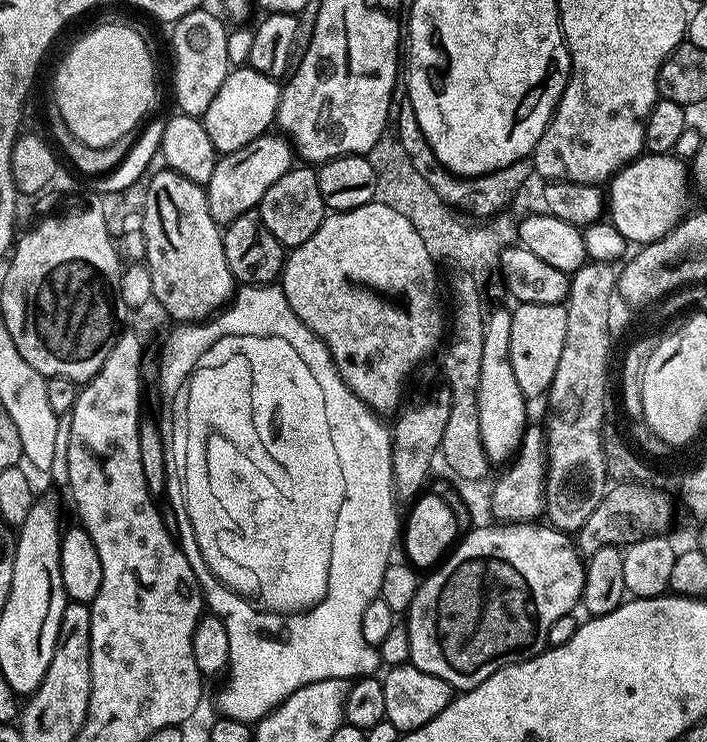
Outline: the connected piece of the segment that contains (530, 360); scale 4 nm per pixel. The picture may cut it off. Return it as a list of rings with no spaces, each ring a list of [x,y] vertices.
[[[521,304],[512,308],[510,322],[510,366],[514,368],[514,379],[518,382],[518,390],[522,390],[525,398],[543,397],[554,382],[555,370],[566,345],[567,310],[564,304]]]

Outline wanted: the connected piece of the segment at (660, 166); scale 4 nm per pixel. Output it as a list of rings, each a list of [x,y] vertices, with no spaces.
[[[641,154],[620,169],[607,185],[606,212],[610,222],[616,227],[618,234],[622,234],[625,240],[633,245],[643,246],[661,240],[669,230],[680,223],[685,215],[684,202],[688,198],[688,184],[690,188],[690,172],[681,157],[675,154],[667,156]]]

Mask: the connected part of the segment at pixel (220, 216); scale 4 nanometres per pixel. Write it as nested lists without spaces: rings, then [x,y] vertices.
[[[265,134],[254,138],[242,150],[223,153],[214,166],[214,174],[210,174],[210,182],[206,186],[210,214],[221,226],[242,214],[253,211],[259,205],[262,194],[294,167],[294,149],[283,135]]]

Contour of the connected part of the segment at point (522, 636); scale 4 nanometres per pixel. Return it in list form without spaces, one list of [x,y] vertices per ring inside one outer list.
[[[496,522],[493,525],[493,528],[473,527],[447,553],[443,563],[421,579],[418,594],[414,594],[414,602],[406,613],[406,627],[410,638],[410,663],[418,670],[426,670],[426,674],[434,674],[438,678],[442,678],[456,690],[476,688],[482,682],[486,682],[486,678],[490,678],[490,674],[502,670],[506,665],[516,664],[520,660],[529,660],[530,657],[543,652],[548,644],[550,626],[554,626],[554,622],[558,622],[558,618],[569,615],[573,611],[572,607],[577,607],[581,603],[585,565],[582,563],[582,556],[577,545],[573,541],[571,544],[567,540],[569,537],[563,531],[557,531],[544,522],[525,522],[523,524]]]

